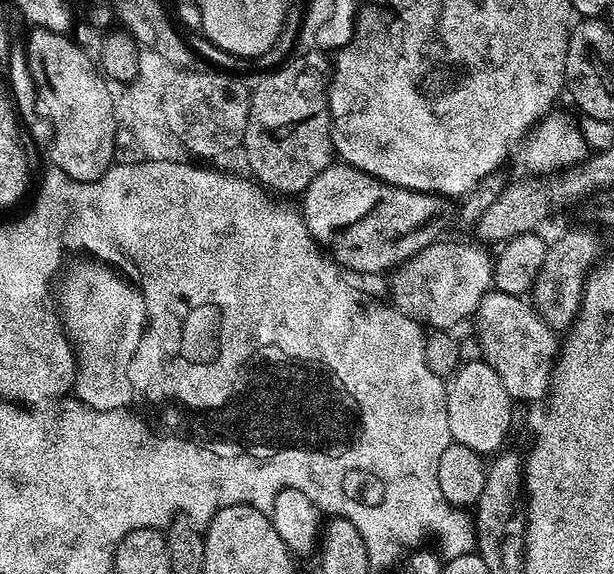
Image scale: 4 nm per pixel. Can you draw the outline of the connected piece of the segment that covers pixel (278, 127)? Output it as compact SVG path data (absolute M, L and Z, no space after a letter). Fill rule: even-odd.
M312 47L304 53L301 57L293 56L287 63L279 66L271 75L264 75L260 82L257 83L256 89L251 90L250 96L252 102L250 103L250 115L248 116L248 122L246 123L246 135L244 136L244 143L242 146L242 154L248 160L248 165L252 168L251 176L255 178L257 182L263 188L271 191L276 195L288 195L284 193L296 193L296 195L303 194L304 190L310 187L310 183L314 183L314 179L318 179L318 175L322 175L322 171L326 171L326 167L333 164L334 150L332 148L332 116L328 110L328 87L330 84L330 61L328 61L323 52L319 48Z

